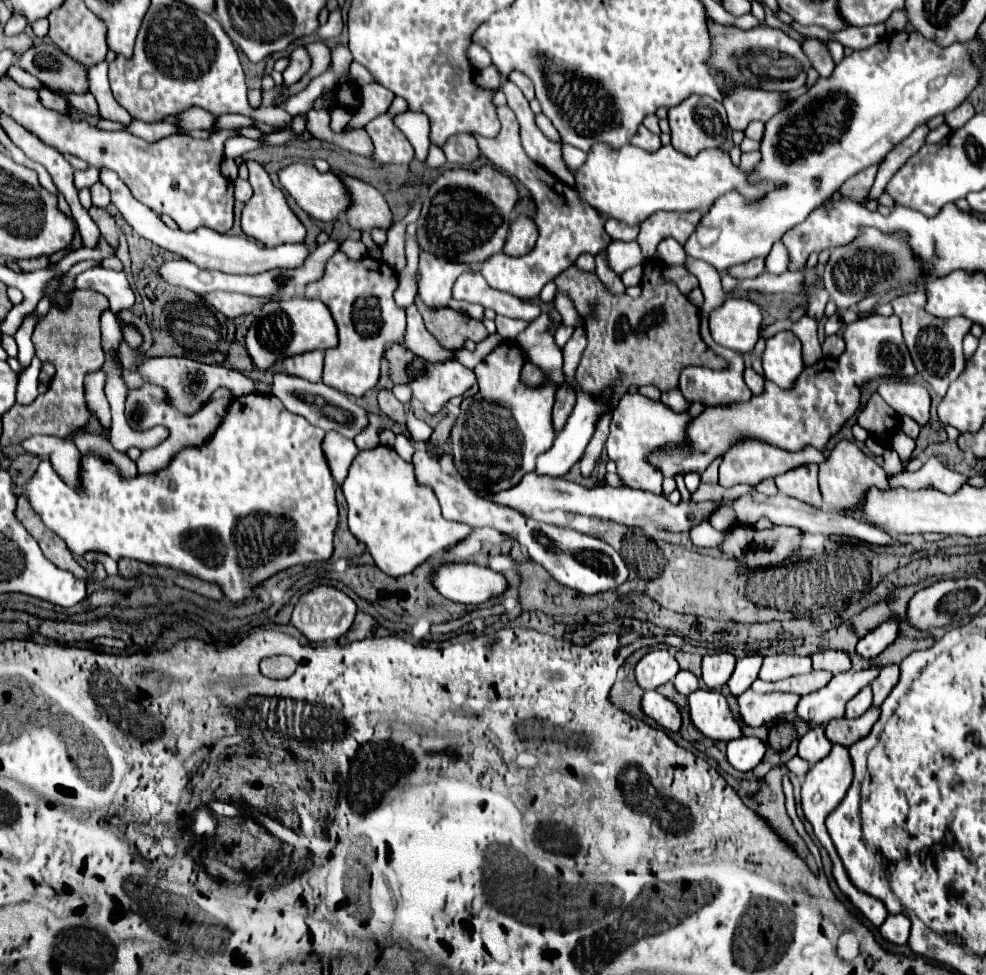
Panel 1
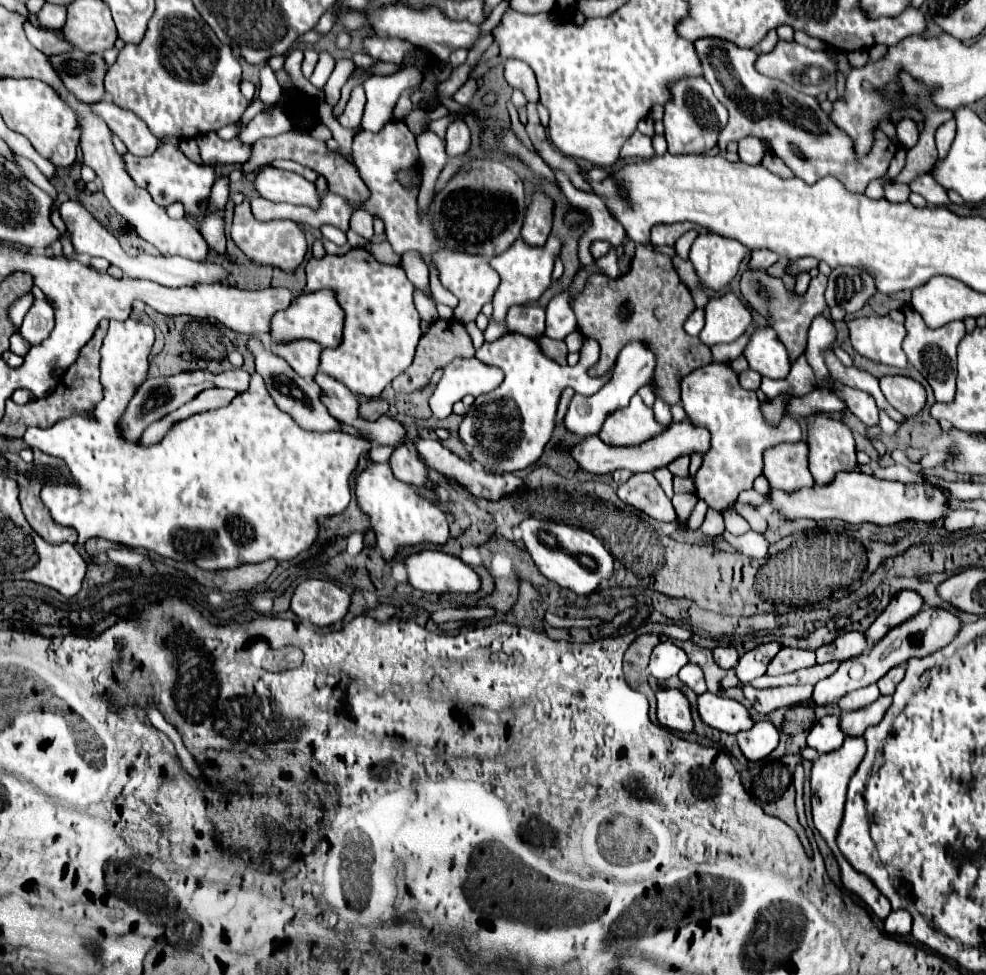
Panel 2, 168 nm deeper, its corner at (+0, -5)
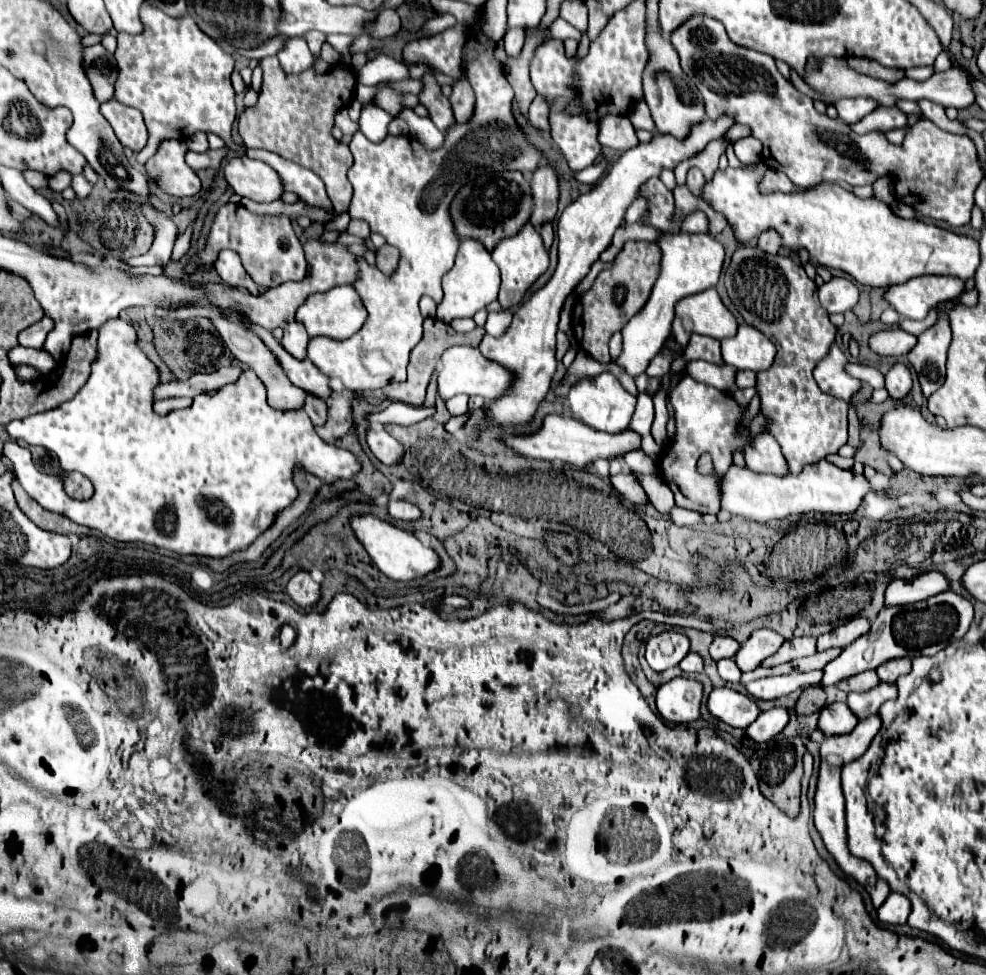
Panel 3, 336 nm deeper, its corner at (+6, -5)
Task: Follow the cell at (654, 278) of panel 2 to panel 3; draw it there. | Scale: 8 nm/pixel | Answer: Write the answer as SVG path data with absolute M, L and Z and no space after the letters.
M627 241L615 259L615 267L601 271L593 281L591 289L583 293L573 307L573 333L581 349L585 349L595 361L607 363L607 343L613 333L621 331L627 321L645 307L651 289L661 271L661 249L647 241Z

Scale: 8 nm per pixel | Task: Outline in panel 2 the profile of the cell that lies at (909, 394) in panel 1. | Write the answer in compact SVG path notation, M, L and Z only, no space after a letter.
M889 375L881 377L879 383L889 405L893 405L901 415L913 417L923 409L927 395L923 385L917 383L915 379L905 375Z

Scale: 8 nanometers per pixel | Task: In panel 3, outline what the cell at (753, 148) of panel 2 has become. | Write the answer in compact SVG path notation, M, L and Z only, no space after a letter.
M741 137L733 143L733 149L737 159L743 165L753 165L757 161L761 161L761 141L755 137Z

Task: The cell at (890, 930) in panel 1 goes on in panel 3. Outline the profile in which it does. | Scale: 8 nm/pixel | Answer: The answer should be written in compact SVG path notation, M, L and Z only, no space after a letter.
M891 893L887 901L877 909L879 921L887 925L905 925L911 913L911 903L901 893Z

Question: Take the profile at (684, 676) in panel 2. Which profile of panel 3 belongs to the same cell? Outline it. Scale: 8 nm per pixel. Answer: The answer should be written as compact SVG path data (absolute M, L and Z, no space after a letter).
M689 653L681 663L679 667L685 671L685 673L703 673L703 659L697 655L697 653Z

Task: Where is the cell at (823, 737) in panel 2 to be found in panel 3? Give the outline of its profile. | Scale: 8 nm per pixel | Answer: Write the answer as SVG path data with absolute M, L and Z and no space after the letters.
M831 703L825 705L825 709L821 709L817 727L825 737L833 737L851 733L857 723L859 719L851 713L851 709L845 703Z

